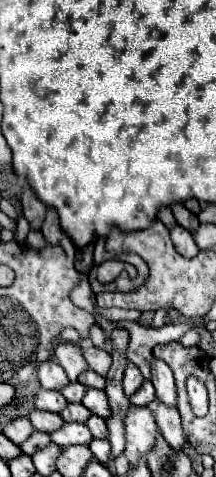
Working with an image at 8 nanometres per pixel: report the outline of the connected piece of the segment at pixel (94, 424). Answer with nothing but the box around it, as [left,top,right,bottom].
[85,415,107,439]

